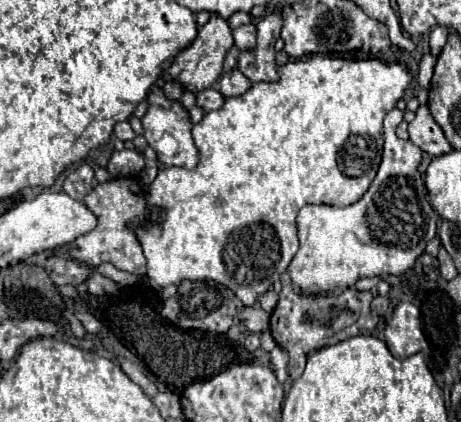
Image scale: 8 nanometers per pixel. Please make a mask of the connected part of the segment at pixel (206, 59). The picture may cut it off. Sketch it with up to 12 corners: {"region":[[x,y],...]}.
{"region":[[220,16],[162,72],[188,92],[212,88],[234,46]]}

